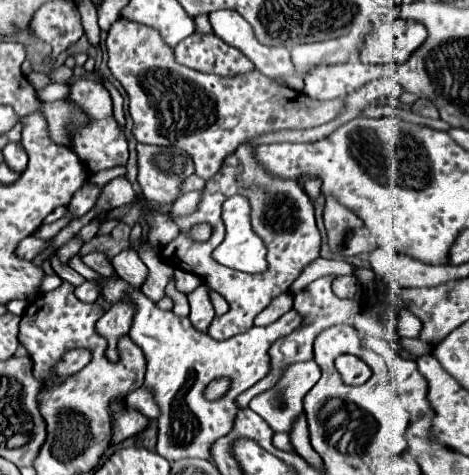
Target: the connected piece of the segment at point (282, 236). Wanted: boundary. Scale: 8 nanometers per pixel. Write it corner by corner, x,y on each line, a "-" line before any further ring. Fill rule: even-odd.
241,144
233,154
229,154
223,160
219,172
207,180
205,188
201,190
201,202
197,204
197,210
187,216
171,216
171,220
177,222
183,228
183,232
191,224
209,222
213,226
213,236
207,242
193,242
193,240
181,236
181,238
171,240
169,246
165,246
163,250
159,250
159,258
165,264
201,276
211,290
219,292
227,300
229,312
223,316
215,316
211,326
207,328
207,334
215,340
227,340
227,338
233,338
233,336
249,330
253,326
253,318
263,308
267,308
275,296
283,294
299,278
301,270
319,256
321,236
317,234
311,198
307,196
307,192
303,190
303,186
297,180
271,174
257,160
255,150
257,150
255,144
-
235,194
245,196
251,204
253,232
263,240
263,244
267,248
267,264
269,266
265,272
259,272
259,274
239,272
239,270
221,266
211,258
213,248
223,240
223,234
225,234
225,226
221,220
221,206
227,198
231,198

